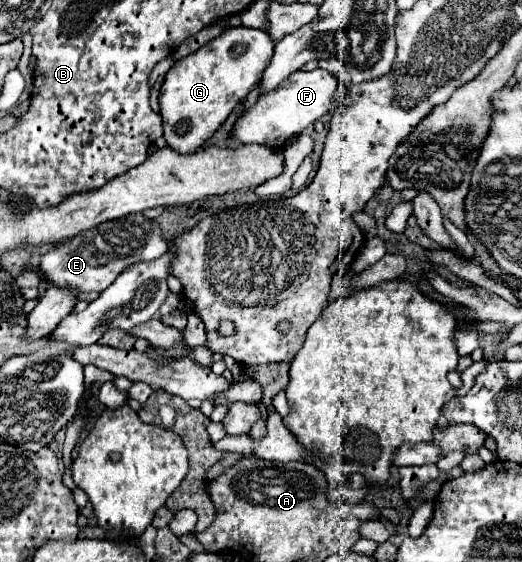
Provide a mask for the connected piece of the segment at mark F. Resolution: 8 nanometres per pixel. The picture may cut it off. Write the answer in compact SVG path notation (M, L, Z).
M327 70L295 72L277 90L267 96L259 96L253 108L249 108L233 126L233 136L243 144L261 144L283 150L291 138L299 136L305 128L315 124L335 106L335 96L339 92L339 78Z

